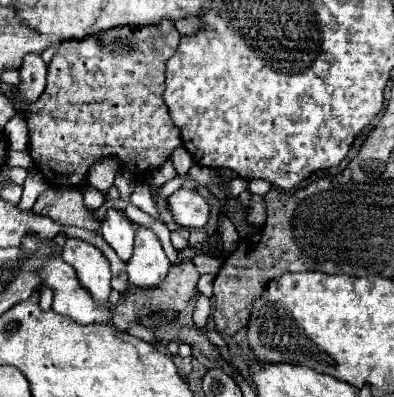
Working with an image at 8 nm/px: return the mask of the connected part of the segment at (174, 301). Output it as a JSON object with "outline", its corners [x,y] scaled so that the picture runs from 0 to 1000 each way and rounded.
{"outline":[[[467,655],[447,670],[431,675],[421,705],[396,725],[396,730],[335,730],[294,776],[289,776],[289,801],[284,801],[284,816],[294,816],[305,831],[325,831],[330,811],[350,806],[355,796],[376,791],[376,786],[391,786],[391,781],[442,781],[442,786],[462,786],[482,761],[492,761],[503,751],[503,730],[497,730],[497,715],[503,715],[503,680],[492,670],[487,655]]]}

